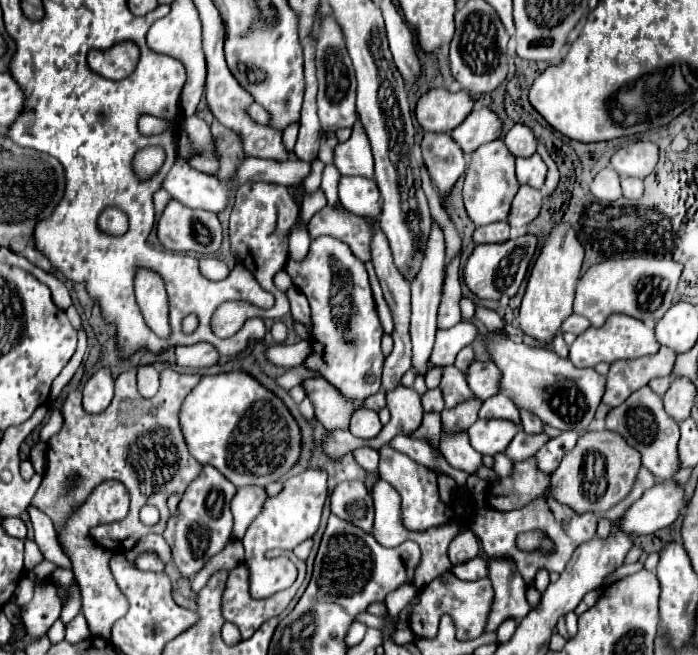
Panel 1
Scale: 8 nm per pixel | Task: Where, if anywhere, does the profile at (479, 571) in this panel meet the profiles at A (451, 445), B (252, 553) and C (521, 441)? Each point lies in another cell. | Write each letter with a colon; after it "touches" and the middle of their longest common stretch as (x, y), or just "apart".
A: apart
B: apart
C: apart

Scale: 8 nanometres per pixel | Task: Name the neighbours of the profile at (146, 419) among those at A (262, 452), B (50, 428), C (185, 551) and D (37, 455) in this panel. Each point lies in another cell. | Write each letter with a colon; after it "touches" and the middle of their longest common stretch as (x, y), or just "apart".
A: touches (182, 429)
B: touches (61, 426)
C: touches (192, 481)
D: touches (45, 459)

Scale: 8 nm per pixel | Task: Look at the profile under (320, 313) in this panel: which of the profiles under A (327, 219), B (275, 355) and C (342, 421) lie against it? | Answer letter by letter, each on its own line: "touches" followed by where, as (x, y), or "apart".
A: touches (341, 241)
B: touches (311, 349)
C: touches (340, 392)

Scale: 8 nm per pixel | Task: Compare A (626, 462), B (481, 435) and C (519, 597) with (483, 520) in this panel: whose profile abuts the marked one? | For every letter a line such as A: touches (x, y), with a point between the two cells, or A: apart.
A: touches (567, 506)
B: apart
C: touches (514, 564)

